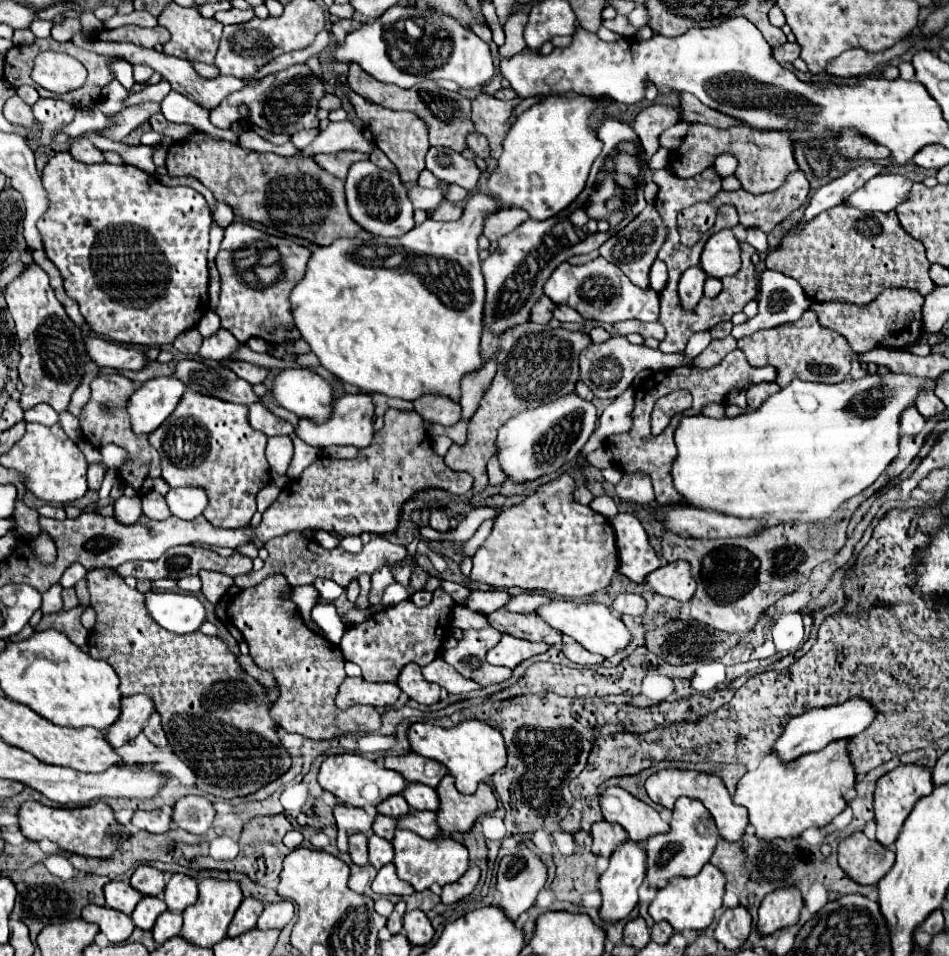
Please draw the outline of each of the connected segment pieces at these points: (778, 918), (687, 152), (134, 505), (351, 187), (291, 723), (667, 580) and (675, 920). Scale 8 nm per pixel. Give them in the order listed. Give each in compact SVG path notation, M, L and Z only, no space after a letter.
M779 889L777 893L769 893L769 897L765 897L759 907L757 933L765 937L779 929L795 925L799 921L801 907L803 899L797 889Z
M691 125L687 137L683 139L681 147L671 153L671 167L673 173L679 173L679 177L693 177L707 167L713 165L713 161L721 153L731 153L737 157L739 165L735 171L735 177L741 181L743 189L761 195L775 191L779 185L785 183L785 177L791 171L797 171L797 163L793 159L793 145L783 131L761 131L761 129L751 129L747 125L739 125L733 129L713 129L705 125Z
M125 495L121 496L114 504L113 517L123 523L123 525L133 525L137 523L142 514L141 497L129 498Z
M359 161L351 165L347 179L345 179L345 193L347 193L347 205L351 217L367 229L371 235L377 237L401 237L409 229L415 227L413 223L413 205L407 197L407 189L401 183L399 175L387 169L377 167L375 163Z
M267 577L253 589L243 589L229 601L229 621L243 633L249 655L263 669L273 671L279 683L279 699L271 707L277 725L287 733L299 733L309 739L337 739L353 733L373 733L381 727L381 715L375 707L353 705L349 711L335 707L337 687L345 679L345 659L337 645L313 633L301 619L293 601L281 595L289 591L285 577Z
M677 561L677 563L667 563L657 571L653 571L647 579L647 587L663 597L689 601L695 595L697 583L691 575L691 565L687 561Z
M707 863L697 877L679 877L657 891L657 897L649 905L649 915L659 923L667 921L675 931L703 931L715 919L715 911L723 905L725 875L711 863Z

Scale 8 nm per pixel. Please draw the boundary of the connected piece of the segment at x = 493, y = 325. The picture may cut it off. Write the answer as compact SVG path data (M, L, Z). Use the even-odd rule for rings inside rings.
M551 217L545 221L529 219L523 225L519 225L513 233L499 239L499 247L503 253L493 251L481 265L487 285L487 301L485 301L485 327L489 327L495 333L503 333L505 329L513 325L521 325L529 321L529 309L533 303L543 295L543 283L549 279L553 269L567 261L571 255L579 253L591 253L593 249L599 249L617 229L611 229L607 233L587 233L585 239L577 241L575 245L569 241L569 237L563 233L555 233L555 225L561 223L561 217Z

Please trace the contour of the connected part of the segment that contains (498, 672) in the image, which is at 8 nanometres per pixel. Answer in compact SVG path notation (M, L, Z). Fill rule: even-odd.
M493 627L483 629L467 629L459 639L457 647L445 651L443 659L453 665L463 677L477 681L479 685L495 685L511 677L511 669L489 665L485 655L491 647L501 641L501 633Z

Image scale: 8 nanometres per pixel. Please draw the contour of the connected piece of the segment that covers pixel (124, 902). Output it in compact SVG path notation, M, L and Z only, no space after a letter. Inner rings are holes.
M111 881L105 885L105 901L107 907L131 915L135 905L139 903L141 893L137 893L127 881Z

